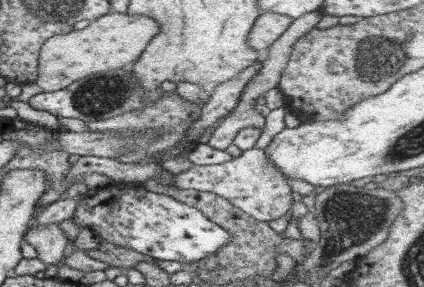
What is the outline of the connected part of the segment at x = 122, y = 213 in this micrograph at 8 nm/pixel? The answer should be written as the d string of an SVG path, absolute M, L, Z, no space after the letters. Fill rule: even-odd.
M116 181L74 199L72 220L78 228L89 228L105 243L130 249L157 260L194 263L213 255L232 242L232 233L215 224L199 210L164 193L148 191L138 183Z

